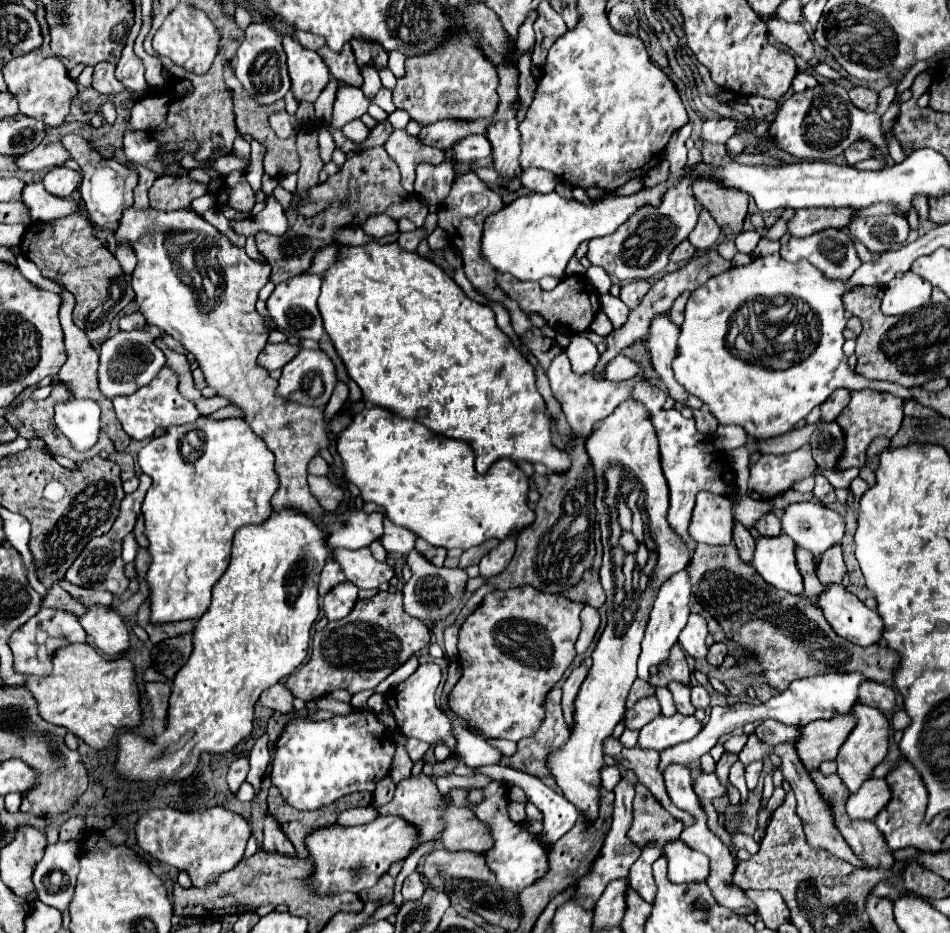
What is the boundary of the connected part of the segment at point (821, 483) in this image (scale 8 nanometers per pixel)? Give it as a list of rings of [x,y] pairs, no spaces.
[[[815,476],[815,490],[813,490],[813,494],[815,494],[815,498],[817,498],[819,502],[823,502],[825,506],[829,506],[829,504],[833,504],[833,502],[837,500],[833,486],[831,486],[823,476]]]

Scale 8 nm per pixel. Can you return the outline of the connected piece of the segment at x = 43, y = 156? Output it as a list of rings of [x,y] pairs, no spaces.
[[[61,142],[53,144],[39,144],[31,152],[25,152],[17,156],[17,164],[21,170],[43,170],[43,168],[53,168],[53,166],[65,166],[65,162],[71,160],[71,154],[65,150]]]

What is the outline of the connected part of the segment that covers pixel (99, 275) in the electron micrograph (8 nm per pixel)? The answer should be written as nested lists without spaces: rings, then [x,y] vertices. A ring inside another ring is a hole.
[[[71,214],[51,222],[33,222],[27,228],[19,248],[23,256],[39,266],[45,278],[55,280],[65,290],[71,290],[75,296],[73,322],[91,342],[105,340],[109,336],[113,318],[129,302],[133,302],[135,292],[131,292],[131,276],[125,274],[117,258],[91,236],[91,226],[81,214]]]

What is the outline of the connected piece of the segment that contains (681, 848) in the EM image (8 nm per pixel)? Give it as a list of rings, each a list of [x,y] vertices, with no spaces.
[[[679,840],[665,844],[665,856],[669,860],[669,880],[673,882],[705,882],[709,876],[709,860],[701,852],[695,852]]]

